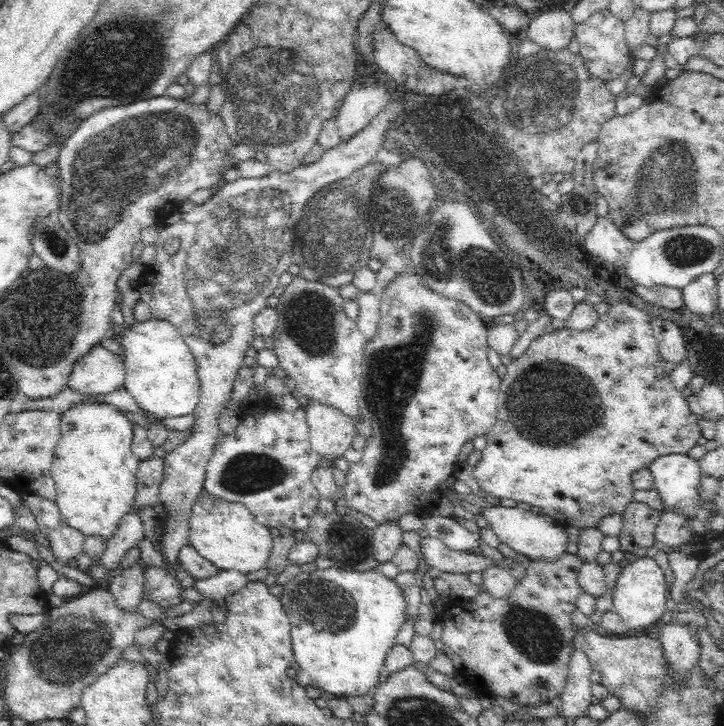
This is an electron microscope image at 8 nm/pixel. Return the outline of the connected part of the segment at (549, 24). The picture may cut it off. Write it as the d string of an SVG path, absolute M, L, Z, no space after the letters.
M565 9L538 11L526 28L526 37L544 49L559 51L567 47L574 28L571 15Z

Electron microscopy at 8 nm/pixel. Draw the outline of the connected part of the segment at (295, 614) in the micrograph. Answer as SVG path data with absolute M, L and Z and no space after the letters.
M337 567L317 569L312 573L302 572L298 577L294 577L291 582L288 582L288 584L284 586L284 592L279 596L279 599L283 604L291 624L293 658L300 664L300 668L308 673L308 676L312 679L312 685L321 688L325 695L335 696L336 698L362 696L372 693L372 690L374 690L379 683L380 674L382 674L382 670L384 670L388 652L390 652L395 645L398 631L404 626L404 622L408 619L406 618L408 603L406 603L406 597L402 595L402 592L400 586L398 586L393 579L387 578L375 569L368 570L367 572L355 572L338 569Z

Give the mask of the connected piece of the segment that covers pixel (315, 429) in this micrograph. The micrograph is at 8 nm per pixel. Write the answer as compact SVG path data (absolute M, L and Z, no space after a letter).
M314 400L304 401L304 411L314 453L332 463L344 459L346 452L353 448L354 437L358 436L355 420L338 408Z

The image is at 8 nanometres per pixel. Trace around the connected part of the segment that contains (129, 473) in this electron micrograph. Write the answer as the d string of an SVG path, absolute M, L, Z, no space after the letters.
M95 403L90 406L74 406L66 414L61 414L60 428L61 438L54 449L52 462L52 479L56 487L54 503L68 526L79 530L85 537L99 536L108 542L114 538L120 520L133 510L137 496L136 472L139 460L131 450L134 436L131 421L110 406Z

